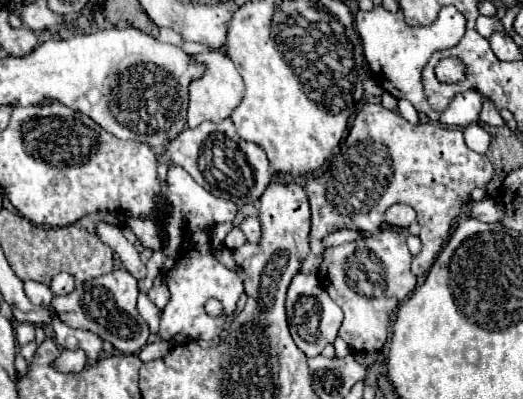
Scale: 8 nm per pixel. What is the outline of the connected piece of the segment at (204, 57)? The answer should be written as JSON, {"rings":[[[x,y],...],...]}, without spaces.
{"rings":[[[201,52],[201,54],[193,54],[191,56],[193,62],[203,64],[205,66],[205,74],[201,78],[191,80],[189,84],[189,114],[187,114],[187,124],[191,128],[199,126],[205,120],[211,122],[221,122],[227,116],[231,116],[233,108],[241,102],[243,98],[243,80],[235,68],[235,64],[231,62],[231,58],[223,52]]]}

